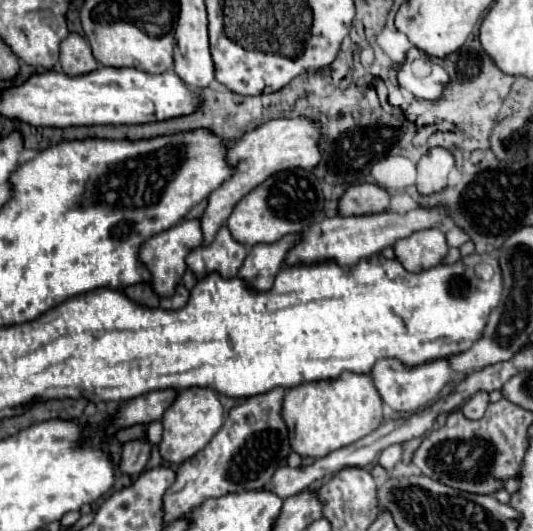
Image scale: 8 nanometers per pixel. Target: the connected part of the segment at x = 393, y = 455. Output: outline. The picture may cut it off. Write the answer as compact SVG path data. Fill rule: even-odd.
M392 444L380 452L380 466L386 472L392 472L402 462L402 444Z

